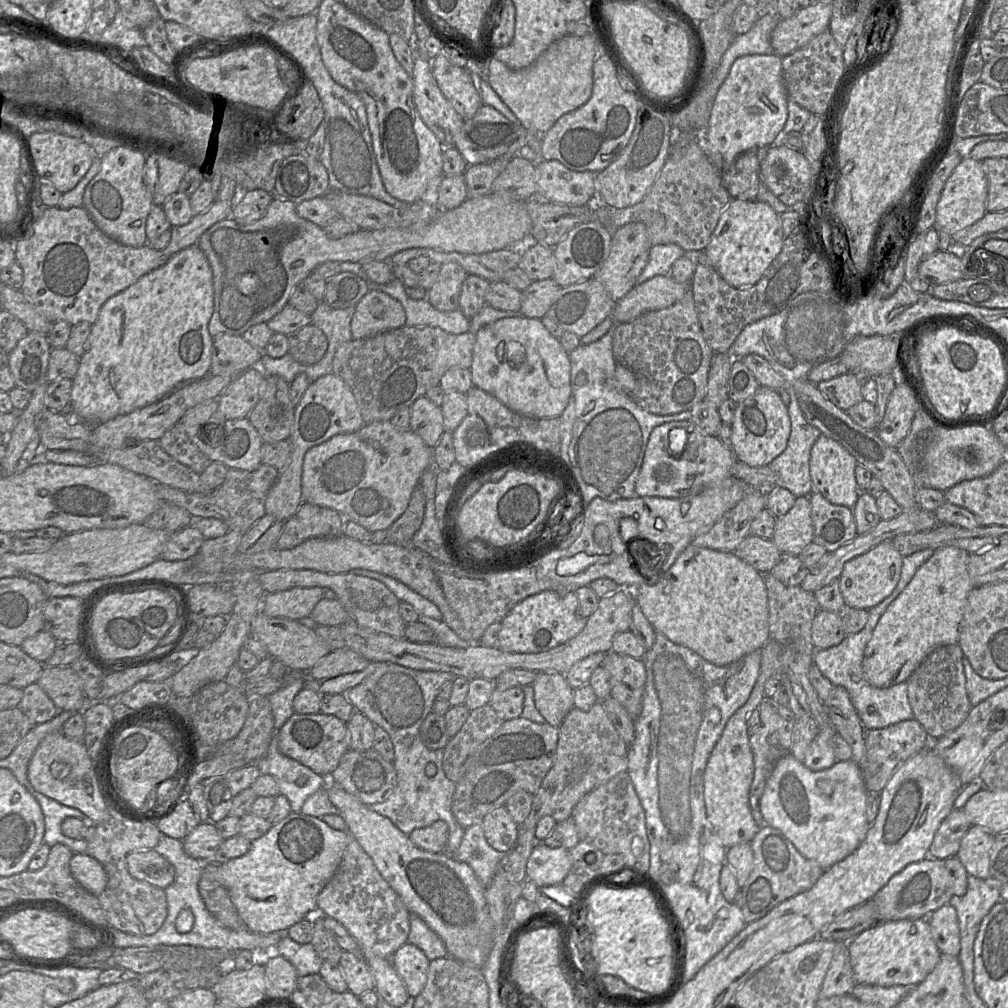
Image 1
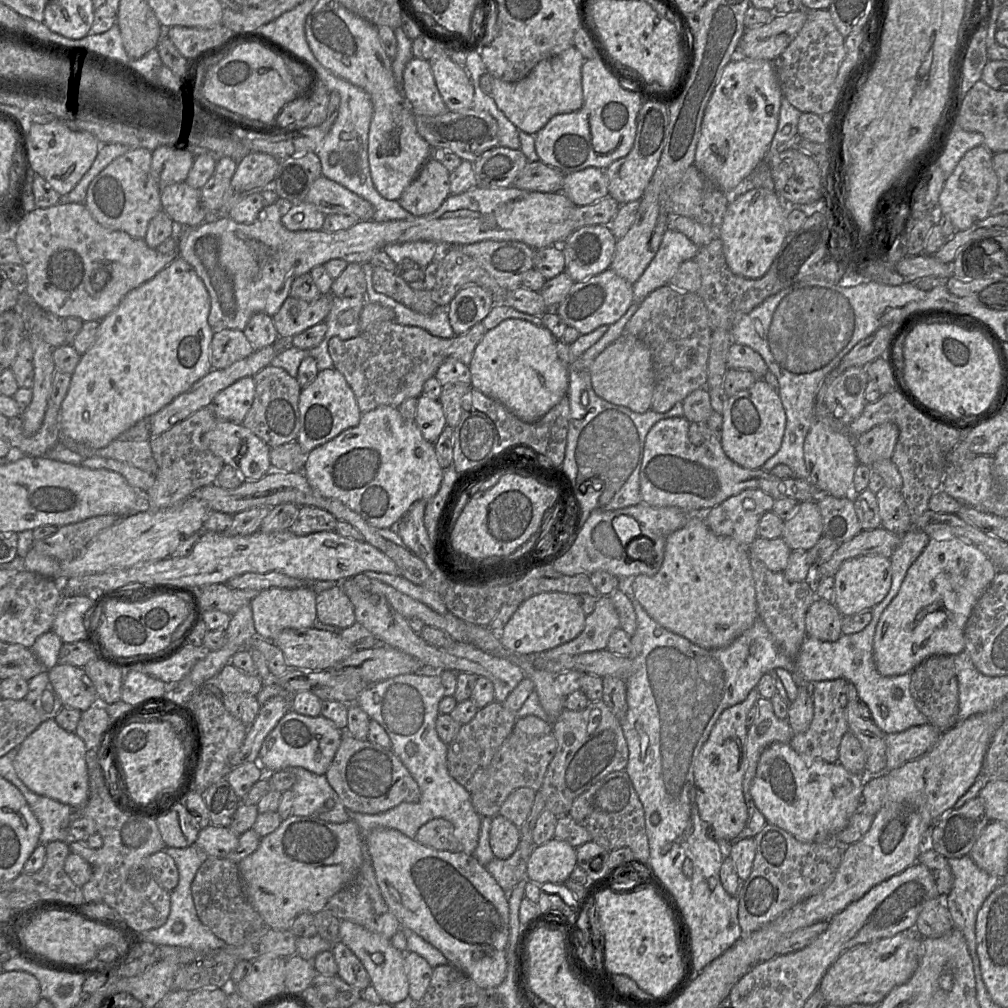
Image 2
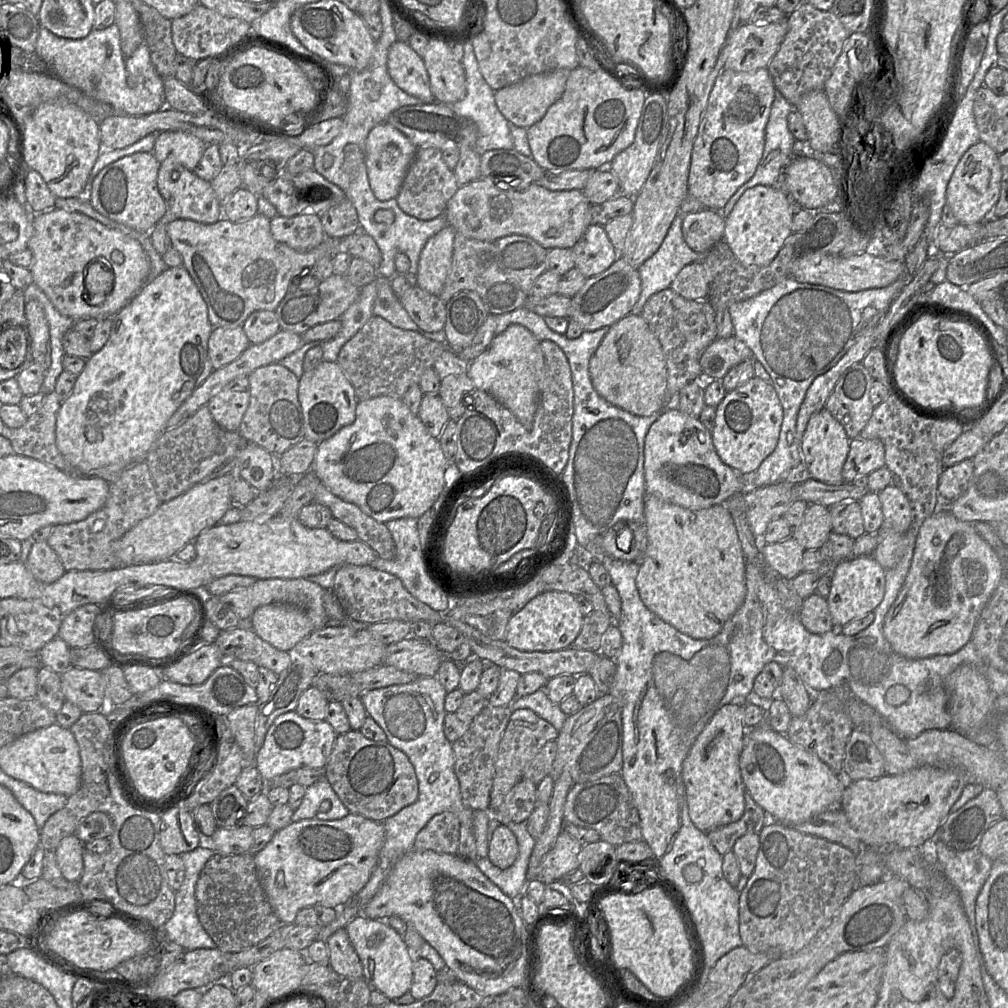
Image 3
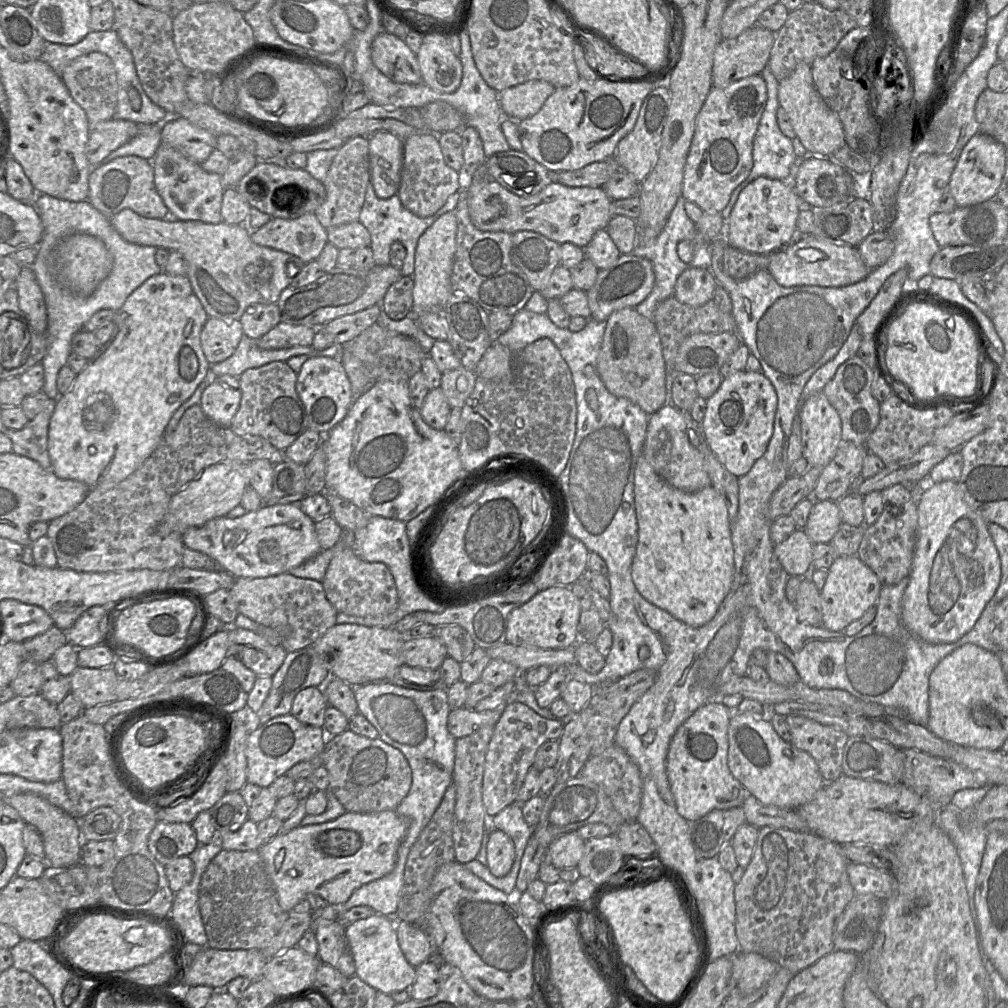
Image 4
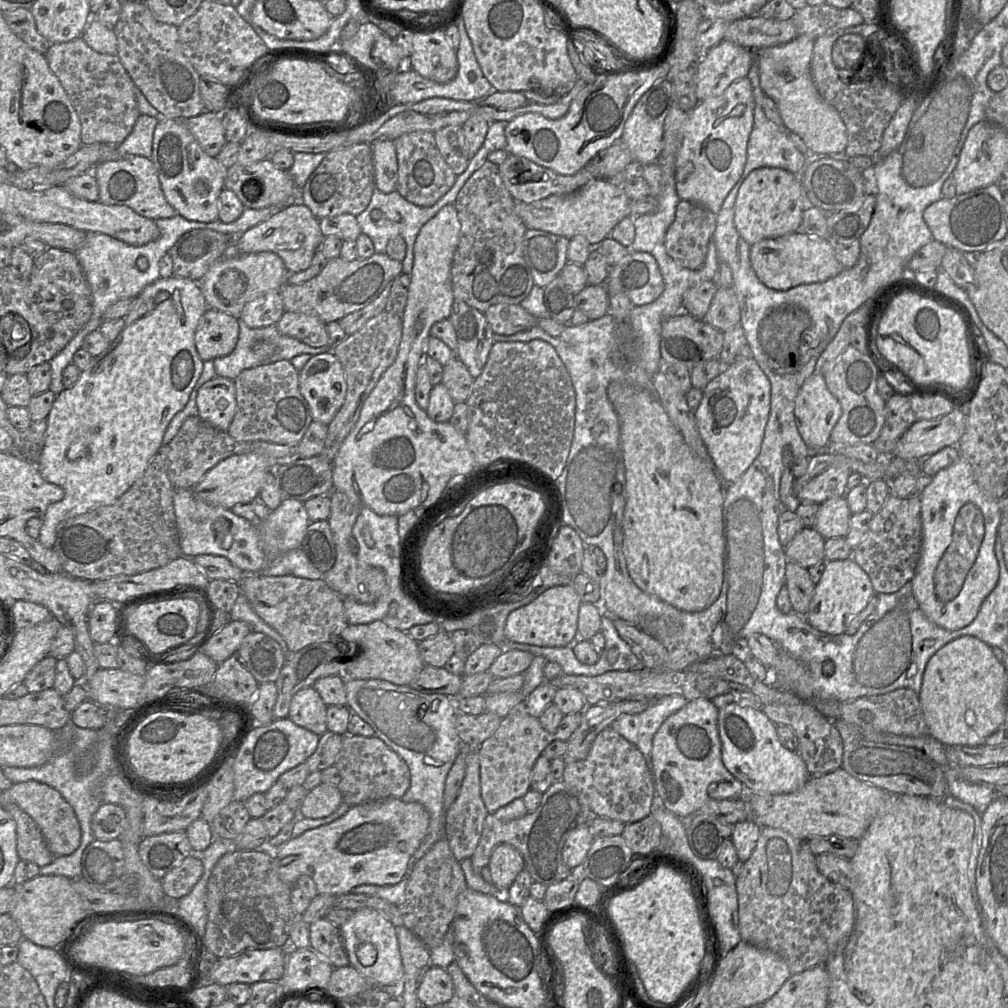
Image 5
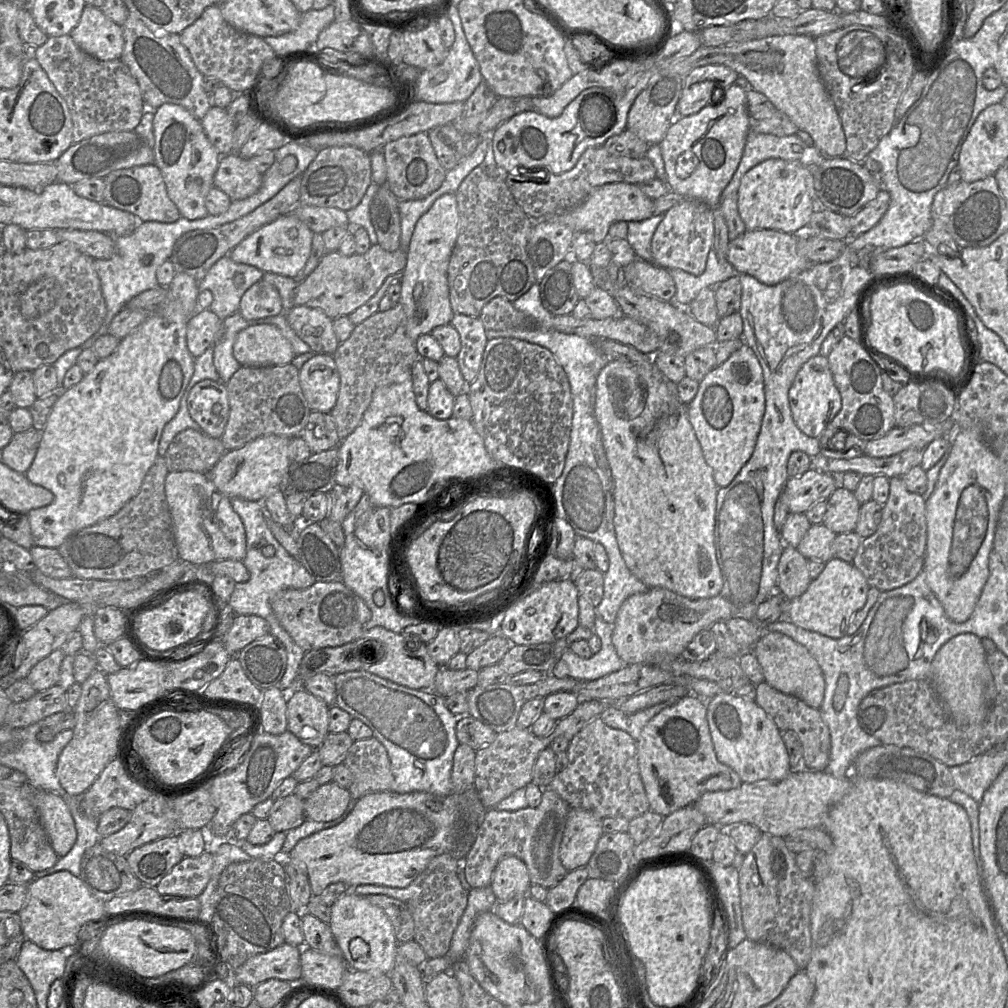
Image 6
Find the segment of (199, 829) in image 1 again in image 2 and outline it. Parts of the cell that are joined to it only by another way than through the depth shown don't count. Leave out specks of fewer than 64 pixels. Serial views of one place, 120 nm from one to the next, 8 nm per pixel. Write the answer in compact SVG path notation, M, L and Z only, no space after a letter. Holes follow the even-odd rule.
M211 824L199 831L194 845L205 856L226 858L238 846L239 836L229 827L218 827Z

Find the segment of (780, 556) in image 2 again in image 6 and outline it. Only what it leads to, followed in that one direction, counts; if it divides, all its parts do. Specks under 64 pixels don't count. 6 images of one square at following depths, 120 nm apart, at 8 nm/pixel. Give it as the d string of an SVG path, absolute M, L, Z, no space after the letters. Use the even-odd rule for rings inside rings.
M823 524L811 525L796 549L807 560L826 563L834 558L832 545L836 536L837 534Z

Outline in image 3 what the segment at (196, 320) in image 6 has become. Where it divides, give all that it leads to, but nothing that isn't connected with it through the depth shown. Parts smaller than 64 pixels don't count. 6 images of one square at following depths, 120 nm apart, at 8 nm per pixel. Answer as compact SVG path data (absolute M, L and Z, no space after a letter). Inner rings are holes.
M214 327L208 338L208 359L214 370L236 360L250 345L242 328Z

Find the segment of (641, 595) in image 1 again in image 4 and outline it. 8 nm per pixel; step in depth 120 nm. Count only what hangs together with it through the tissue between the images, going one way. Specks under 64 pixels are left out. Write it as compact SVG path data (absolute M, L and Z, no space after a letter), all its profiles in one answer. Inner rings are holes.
M641 454L634 472L634 502L638 524L638 543L631 575L638 592L650 603L692 627L708 623L730 591L734 575L734 549L727 505L712 487L685 492L661 478Z

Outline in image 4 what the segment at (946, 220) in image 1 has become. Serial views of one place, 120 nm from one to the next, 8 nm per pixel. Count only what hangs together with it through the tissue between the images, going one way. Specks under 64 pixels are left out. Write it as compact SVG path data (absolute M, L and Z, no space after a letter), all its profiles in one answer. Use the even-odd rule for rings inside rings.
M978 132L963 148L951 174L948 189L959 207L995 199L1006 167L1006 147L987 134Z

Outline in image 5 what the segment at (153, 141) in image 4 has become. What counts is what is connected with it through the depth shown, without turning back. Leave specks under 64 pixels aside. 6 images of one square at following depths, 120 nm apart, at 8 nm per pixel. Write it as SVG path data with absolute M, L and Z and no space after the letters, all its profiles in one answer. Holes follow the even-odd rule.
M140 115L131 133L123 142L117 144L121 155L123 157L143 156L151 159L153 152L153 135L158 121L158 118Z

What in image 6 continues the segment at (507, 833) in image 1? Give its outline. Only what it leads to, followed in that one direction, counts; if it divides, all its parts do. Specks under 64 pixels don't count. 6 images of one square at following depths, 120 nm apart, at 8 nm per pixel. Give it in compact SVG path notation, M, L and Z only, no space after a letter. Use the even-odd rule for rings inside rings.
M507 856L498 862L491 881L497 902L506 902L517 895L526 895L530 885L528 869L521 859Z

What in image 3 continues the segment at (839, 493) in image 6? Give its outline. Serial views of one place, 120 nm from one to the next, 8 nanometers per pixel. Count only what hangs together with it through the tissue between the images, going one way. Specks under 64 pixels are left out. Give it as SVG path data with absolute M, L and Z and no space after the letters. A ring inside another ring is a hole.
M813 503L809 504L802 523L793 528L792 536L805 550L818 550L832 531L829 508Z

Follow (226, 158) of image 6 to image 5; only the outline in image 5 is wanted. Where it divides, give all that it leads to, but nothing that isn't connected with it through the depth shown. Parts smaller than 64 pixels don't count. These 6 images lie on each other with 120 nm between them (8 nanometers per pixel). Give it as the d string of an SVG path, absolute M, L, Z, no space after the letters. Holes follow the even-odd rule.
M270 158L248 165L235 163L226 170L225 188L231 190L245 208L284 208L300 201L300 190L288 171L277 168Z

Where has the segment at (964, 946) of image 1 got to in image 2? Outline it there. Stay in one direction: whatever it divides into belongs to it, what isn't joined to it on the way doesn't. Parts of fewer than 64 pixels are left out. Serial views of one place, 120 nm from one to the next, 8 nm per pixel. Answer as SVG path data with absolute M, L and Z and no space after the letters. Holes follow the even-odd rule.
M969 855L960 858L949 858L948 864L953 875L953 884L951 891L943 898L943 900L949 909L954 928L958 929L966 940L969 954L971 958L974 958L973 968L975 968L976 973L976 968L980 968L976 944L977 914L986 898L998 886L1001 880L981 870Z

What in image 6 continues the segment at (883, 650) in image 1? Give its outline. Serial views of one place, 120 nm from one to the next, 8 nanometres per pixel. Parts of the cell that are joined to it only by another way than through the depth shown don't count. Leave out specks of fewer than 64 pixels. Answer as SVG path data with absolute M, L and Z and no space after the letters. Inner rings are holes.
M959 429L933 492L926 500L927 540L923 567L929 588L953 622L962 623L970 617L988 579L989 554L1005 497L1005 476L998 456L986 444L978 430Z

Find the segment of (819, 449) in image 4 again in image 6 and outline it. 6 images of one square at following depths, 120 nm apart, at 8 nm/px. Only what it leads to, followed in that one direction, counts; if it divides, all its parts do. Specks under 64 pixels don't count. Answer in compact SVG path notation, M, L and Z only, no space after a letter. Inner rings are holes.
M818 354L802 365L789 389L788 398L792 418L798 429L809 437L819 438L842 405L840 393L829 368L828 357Z

